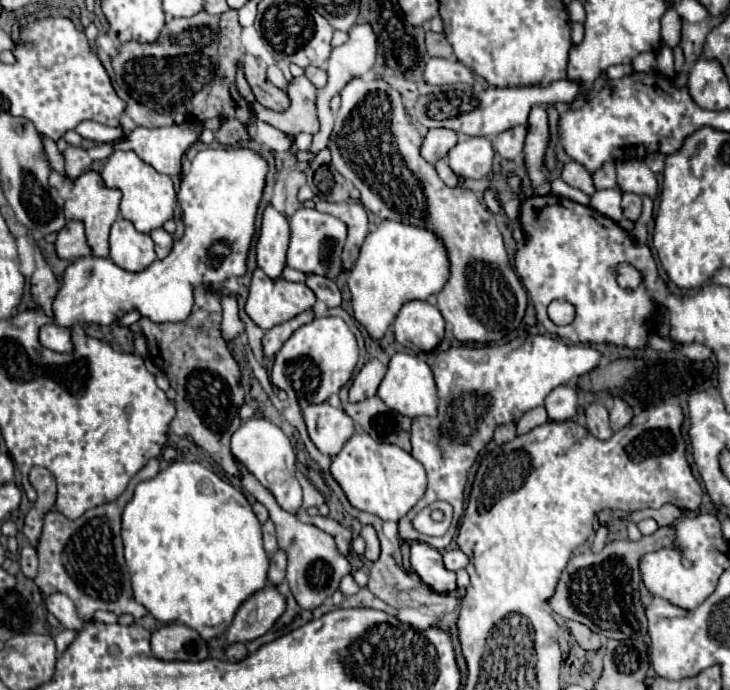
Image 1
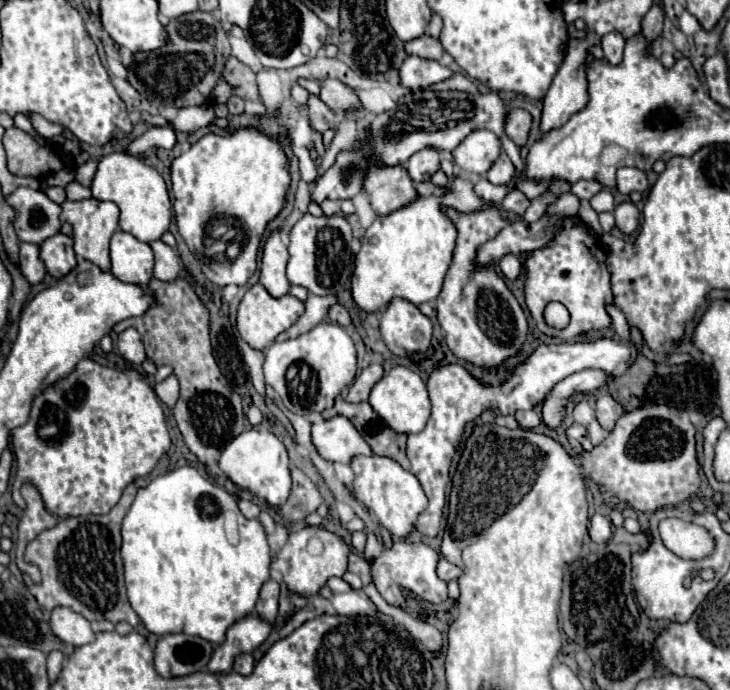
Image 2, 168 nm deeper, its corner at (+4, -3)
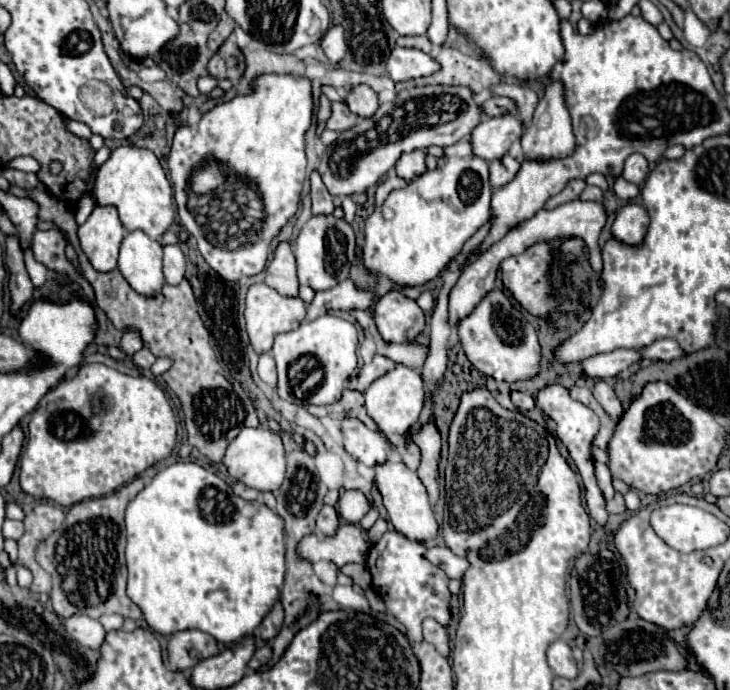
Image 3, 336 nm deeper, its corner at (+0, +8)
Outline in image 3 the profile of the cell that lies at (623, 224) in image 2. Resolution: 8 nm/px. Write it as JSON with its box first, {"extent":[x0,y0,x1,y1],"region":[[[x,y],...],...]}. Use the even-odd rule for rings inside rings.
{"extent":[612,203,648,245],"region":[[[628,203],[626,207],[622,207],[618,211],[616,221],[612,225],[612,233],[620,241],[624,241],[628,245],[636,245],[636,243],[642,241],[646,227],[648,227],[646,209],[636,205],[636,203]]]}

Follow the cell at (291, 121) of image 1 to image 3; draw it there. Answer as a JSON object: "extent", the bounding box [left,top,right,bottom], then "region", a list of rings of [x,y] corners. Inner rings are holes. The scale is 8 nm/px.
{"extent":[326,101,356,131],"region":[[[334,101],[330,119],[326,121],[326,127],[334,129],[334,131],[346,131],[346,129],[350,129],[354,125],[354,119],[356,119],[356,115],[344,103]]]}

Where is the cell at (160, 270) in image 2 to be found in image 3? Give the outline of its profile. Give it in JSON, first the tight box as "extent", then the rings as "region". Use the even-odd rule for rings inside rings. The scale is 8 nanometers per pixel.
{"extent":[164,245,186,285],"region":[[[164,245],[164,277],[166,283],[178,285],[184,277],[186,269],[186,257],[180,249],[180,245]]]}

